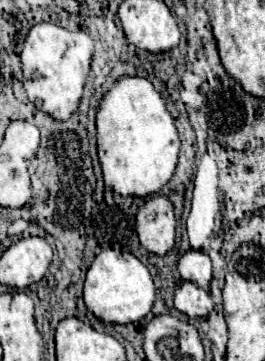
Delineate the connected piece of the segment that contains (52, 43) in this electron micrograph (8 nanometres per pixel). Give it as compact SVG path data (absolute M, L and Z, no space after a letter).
M40 23L30 29L22 49L24 89L28 99L56 121L66 121L78 109L84 83L94 53L92 39L82 31L68 31L52 23Z

